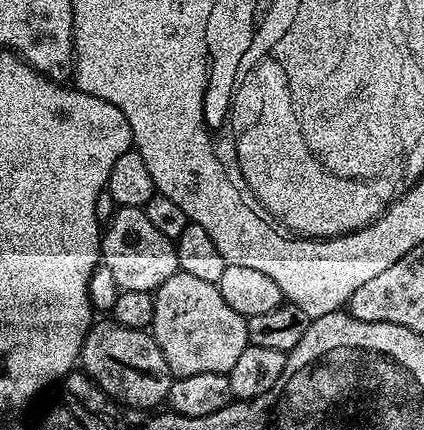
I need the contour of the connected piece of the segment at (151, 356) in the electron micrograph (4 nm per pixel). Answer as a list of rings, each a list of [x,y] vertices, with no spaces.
[[[111,320],[97,321],[88,331],[80,350],[79,365],[113,403],[121,402],[132,410],[155,411],[155,406],[167,399],[174,381],[162,348],[158,348],[148,330],[126,328]]]

